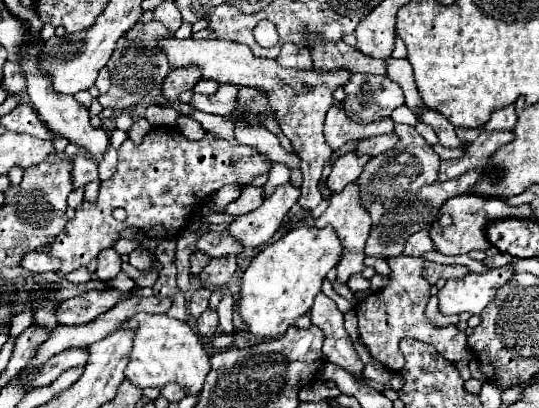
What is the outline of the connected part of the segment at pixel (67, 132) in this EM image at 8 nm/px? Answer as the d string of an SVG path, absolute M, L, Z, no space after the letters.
M33 43L33 47L29 47L29 51L21 51L19 55L19 61L21 61L21 67L25 71L25 77L27 77L27 93L29 93L29 99L35 107L35 111L39 113L39 117L45 121L45 125L55 133L55 135L61 135L61 137L67 137L69 141L77 143L79 147L83 147L83 151L93 157L93 159L101 159L109 147L109 137L107 137L107 131L103 127L93 127L91 125L91 119L89 119L89 111L75 101L75 97L69 97L69 95L61 95L61 93L55 93L53 91L53 85L51 85L51 79L47 79L39 69L37 69L37 55L39 55L39 45Z

